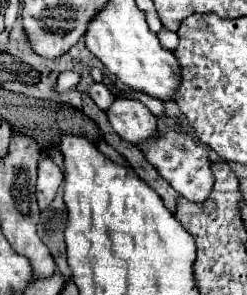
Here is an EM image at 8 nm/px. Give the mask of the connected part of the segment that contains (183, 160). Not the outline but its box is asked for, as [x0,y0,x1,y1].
[136,129,214,205]

